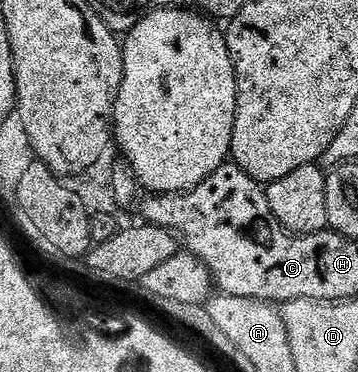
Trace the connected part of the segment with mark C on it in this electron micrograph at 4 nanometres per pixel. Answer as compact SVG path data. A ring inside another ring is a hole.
M232 162L222 164L202 184L195 186L190 192L166 192L150 195L148 198L150 200L141 208L142 214L145 215L144 223L153 224L172 233L188 251L209 268L214 285L224 295L242 296L245 299L270 304L284 304L291 300L337 300L337 294L339 294L337 288L325 286L319 280L315 258L311 252L313 248L309 246L309 240L299 239L297 234L286 230L281 225L270 210L262 185L252 180L238 164ZM253 196L258 196L257 212L248 212L245 204L251 203Z

